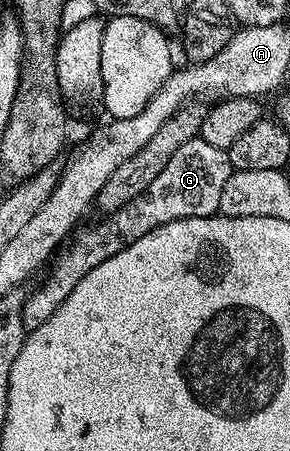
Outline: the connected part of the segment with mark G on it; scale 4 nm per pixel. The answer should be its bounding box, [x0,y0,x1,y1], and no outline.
[21,138,233,329]

